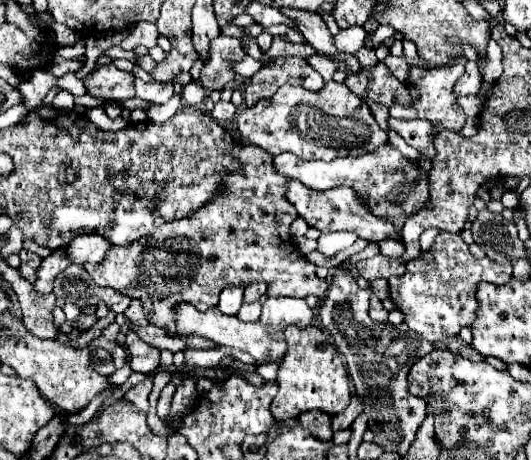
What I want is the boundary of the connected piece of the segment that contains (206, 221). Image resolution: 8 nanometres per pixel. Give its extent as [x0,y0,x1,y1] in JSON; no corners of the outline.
[85,145,327,349]

